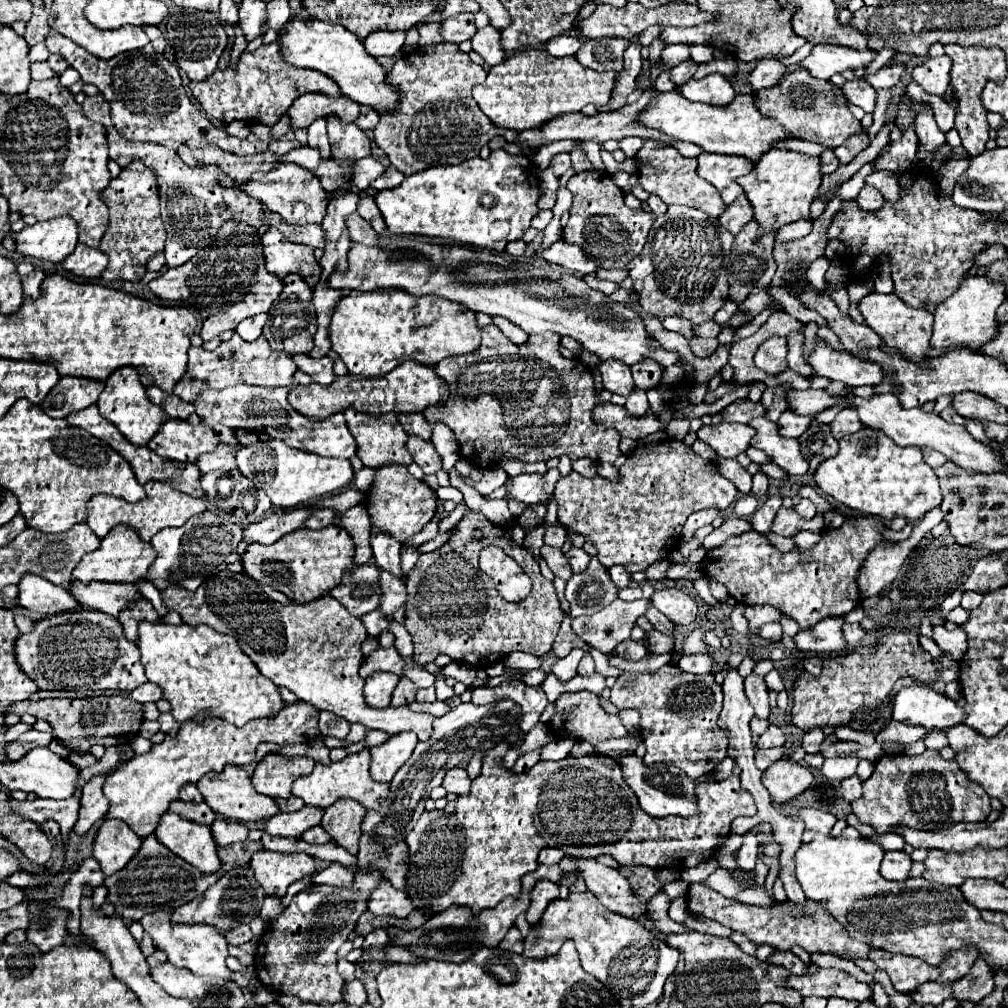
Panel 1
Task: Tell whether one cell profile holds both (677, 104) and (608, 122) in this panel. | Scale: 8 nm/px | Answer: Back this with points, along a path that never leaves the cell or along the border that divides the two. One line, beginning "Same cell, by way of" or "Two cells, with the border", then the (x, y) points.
Two cells, with the border (659, 92), (657, 95), (654, 95), (653, 99), (650, 99), (649, 105), (645, 106), (645, 110), (641, 110), (637, 118), (637, 124), (657, 130)

